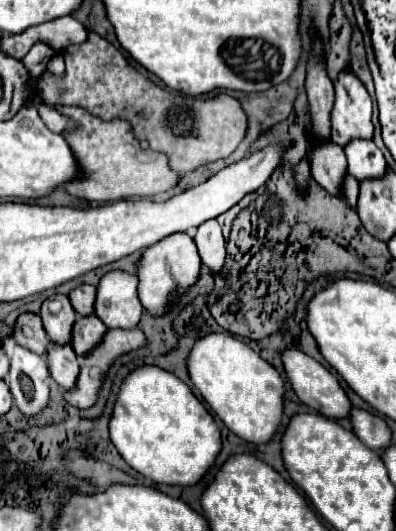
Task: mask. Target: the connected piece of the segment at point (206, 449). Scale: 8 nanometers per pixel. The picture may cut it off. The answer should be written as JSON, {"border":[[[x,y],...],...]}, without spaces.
{"border":[[[138,366],[124,378],[108,428],[118,454],[154,484],[196,484],[220,452],[220,430],[210,412],[180,378],[158,366]]]}

